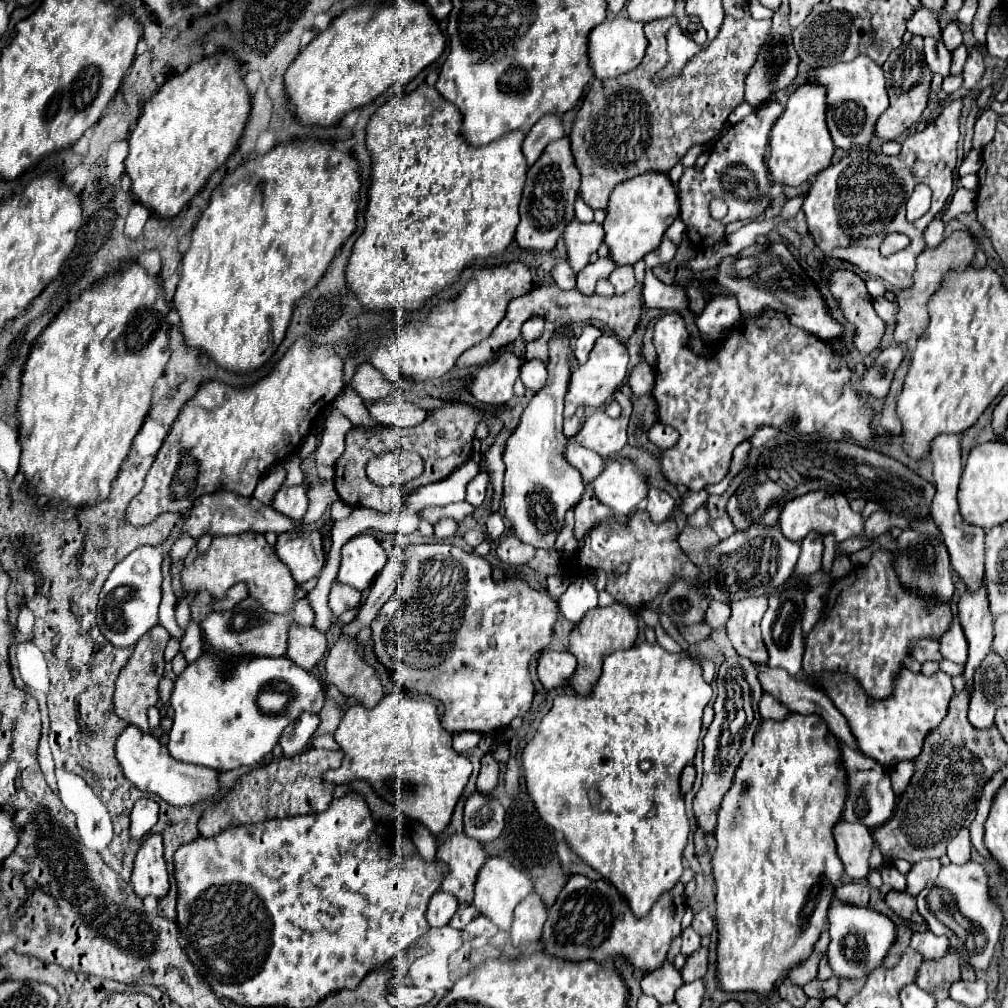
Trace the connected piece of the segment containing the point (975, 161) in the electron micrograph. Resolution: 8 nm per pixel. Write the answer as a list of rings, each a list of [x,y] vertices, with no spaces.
[[[972,148],[967,157],[965,157],[965,161],[963,161],[958,168],[959,176],[965,176],[967,174],[976,174],[981,167],[981,151]]]

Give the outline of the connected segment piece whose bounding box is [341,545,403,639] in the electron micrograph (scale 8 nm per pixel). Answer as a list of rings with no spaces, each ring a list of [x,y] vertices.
[[[395,545],[393,551],[389,553],[389,561],[383,567],[383,571],[377,575],[373,587],[369,589],[369,595],[365,599],[365,603],[359,609],[359,615],[353,623],[345,625],[341,631],[341,637],[347,639],[355,639],[359,635],[359,631],[363,627],[369,627],[371,621],[377,617],[379,609],[383,607],[385,601],[389,601],[389,597],[393,595],[393,591],[397,589],[397,579],[399,579],[399,569],[403,565],[403,547]]]

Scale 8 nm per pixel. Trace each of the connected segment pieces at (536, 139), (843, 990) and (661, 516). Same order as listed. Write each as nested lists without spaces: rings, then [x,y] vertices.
[[[547,113],[543,115],[535,127],[527,133],[525,141],[523,141],[523,155],[527,157],[527,163],[533,165],[539,155],[543,153],[543,149],[555,141],[565,137],[565,129],[563,129],[563,117],[555,115],[555,113]]]
[[[841,979],[841,985],[839,985],[839,993],[837,993],[837,999],[847,1005],[847,999],[851,999],[851,995],[855,995],[855,991],[859,991],[859,987],[863,987],[861,981],[851,981],[851,979]]]
[[[655,487],[649,489],[647,511],[649,511],[653,523],[663,523],[665,519],[669,519],[673,509],[675,509],[675,499],[669,493],[665,493],[661,489],[655,489]]]

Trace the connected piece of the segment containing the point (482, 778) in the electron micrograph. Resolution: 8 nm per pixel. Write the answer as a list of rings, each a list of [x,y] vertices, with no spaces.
[[[485,753],[481,759],[481,771],[477,777],[477,791],[481,795],[491,795],[491,791],[497,785],[497,779],[499,779],[499,765],[497,761],[491,759],[489,753]]]

